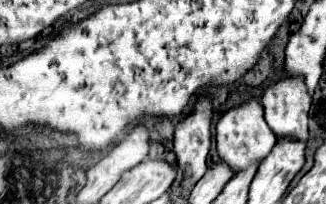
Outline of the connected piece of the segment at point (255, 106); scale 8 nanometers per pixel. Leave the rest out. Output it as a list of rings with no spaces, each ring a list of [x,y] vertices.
[[[248,99],[246,103],[224,113],[216,125],[216,143],[220,159],[226,161],[234,171],[248,167],[248,163],[262,163],[264,155],[268,155],[268,151],[272,151],[272,145],[276,143],[276,135],[272,135],[268,123],[264,121],[262,103],[258,99]]]

